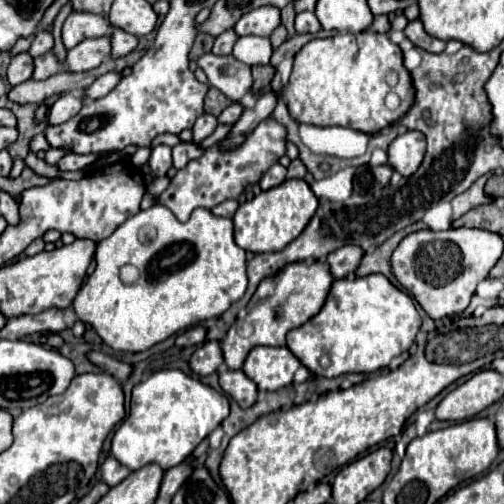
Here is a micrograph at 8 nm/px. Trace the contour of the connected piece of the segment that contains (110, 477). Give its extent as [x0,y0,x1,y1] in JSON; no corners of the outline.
[100,457,130,487]

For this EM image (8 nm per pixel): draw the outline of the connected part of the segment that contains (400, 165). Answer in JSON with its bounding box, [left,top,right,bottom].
[388,131,426,177]

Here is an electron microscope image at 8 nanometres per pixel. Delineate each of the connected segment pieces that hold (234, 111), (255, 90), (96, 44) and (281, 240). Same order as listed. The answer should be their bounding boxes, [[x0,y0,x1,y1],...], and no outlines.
[[218,103,242,125],[252,63,276,95],[66,37,108,73],[234,179,318,253]]

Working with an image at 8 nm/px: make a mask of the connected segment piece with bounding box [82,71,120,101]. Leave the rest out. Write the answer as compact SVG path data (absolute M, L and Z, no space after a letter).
M110 71L110 73L106 73L106 75L98 77L90 87L86 87L86 89L82 91L82 97L84 97L84 99L88 99L88 101L100 99L100 97L108 95L108 93L118 85L118 81L120 81L120 73Z

